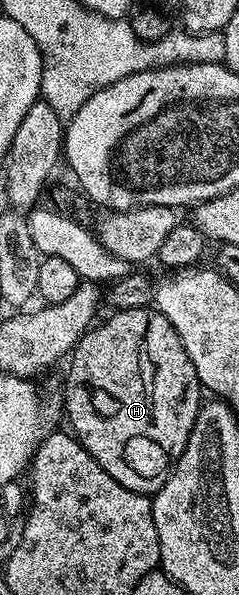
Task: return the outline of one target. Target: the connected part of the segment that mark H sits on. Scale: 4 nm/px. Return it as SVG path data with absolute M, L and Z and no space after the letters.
M155 307L122 309L111 315L113 317L106 318L104 322L101 320L95 327L89 328L88 332L80 338L76 348L72 350L70 360L67 362L67 365L69 364L68 378L64 381L64 409L68 412L68 421L72 424L70 429L76 440L99 463L102 471L106 471L106 475L110 475L110 479L118 479L118 483L122 483L122 487L135 493L154 495L166 483L176 458L182 455L182 451L190 439L194 419L202 404L202 396L200 397L202 386L194 371L194 363L190 363L190 355L186 355L186 347L182 347L182 339L178 339L178 331L174 331L170 319L166 319L166 315L162 315L159 309Z

